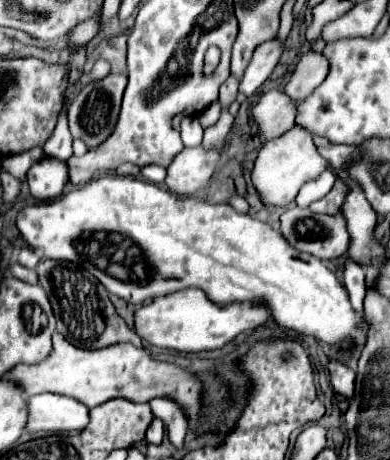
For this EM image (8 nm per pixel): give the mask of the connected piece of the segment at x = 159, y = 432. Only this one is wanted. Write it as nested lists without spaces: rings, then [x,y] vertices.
[[[153,420],[153,422],[149,424],[149,428],[147,428],[147,442],[151,442],[151,444],[161,444],[163,434],[165,434],[163,422],[161,422],[161,420]]]

